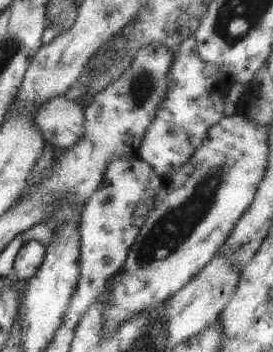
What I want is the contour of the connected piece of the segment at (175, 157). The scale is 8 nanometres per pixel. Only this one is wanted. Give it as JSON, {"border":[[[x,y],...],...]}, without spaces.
{"border":[[[194,36],[183,40],[175,48],[165,96],[161,99],[141,142],[137,142],[138,156],[143,162],[149,163],[159,177],[168,176],[185,164],[205,138],[209,127],[224,117],[224,102],[217,89],[217,69],[201,60],[196,49]]]}

